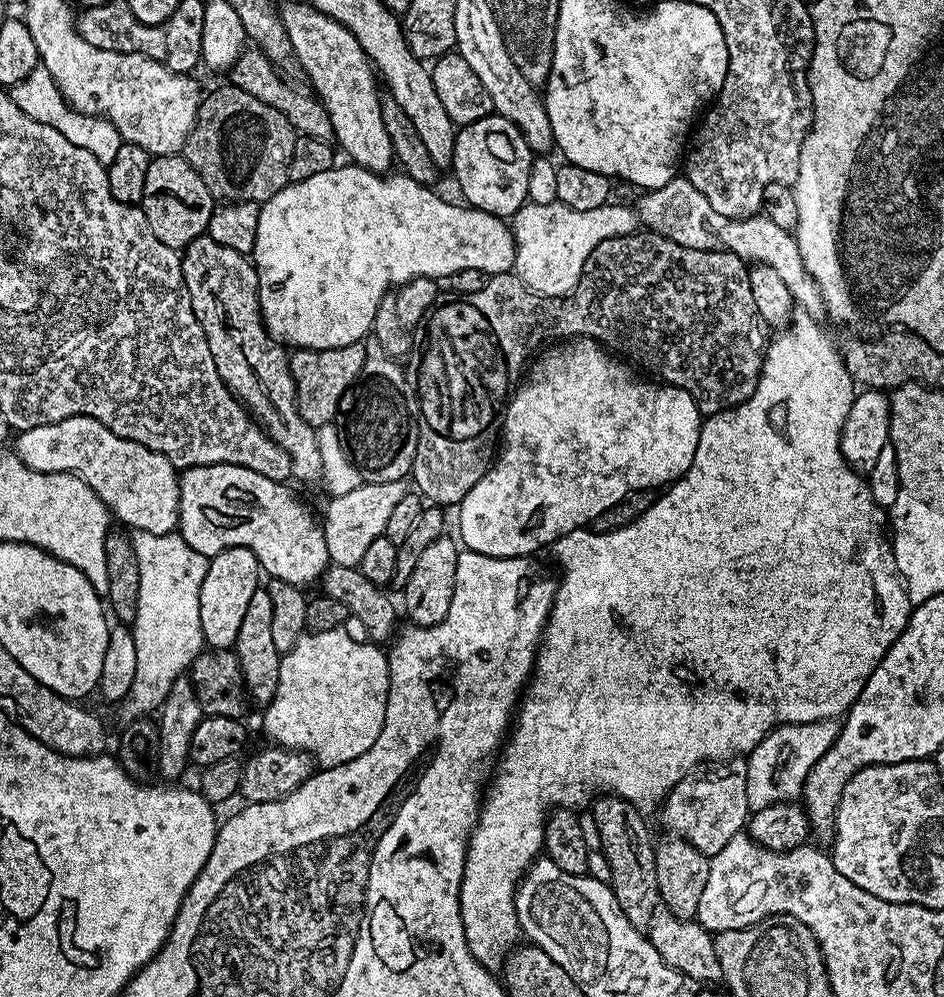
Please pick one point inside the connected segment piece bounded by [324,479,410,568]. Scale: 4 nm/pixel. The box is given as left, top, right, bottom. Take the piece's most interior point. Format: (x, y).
(355, 519)

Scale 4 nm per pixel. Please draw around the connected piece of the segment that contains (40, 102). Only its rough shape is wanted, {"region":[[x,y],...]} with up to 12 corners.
{"region":[[30,70],[10,95],[34,122],[54,126],[105,166],[117,163],[118,130],[75,112],[50,70]]}

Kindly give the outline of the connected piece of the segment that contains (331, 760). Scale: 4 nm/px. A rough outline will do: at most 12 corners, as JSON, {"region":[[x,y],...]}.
{"region":[[305,631],[263,709],[320,768],[361,756],[388,705],[383,647]]}

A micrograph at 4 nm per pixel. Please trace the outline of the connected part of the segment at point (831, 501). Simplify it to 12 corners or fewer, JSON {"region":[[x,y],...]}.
{"region":[[779,333],[618,532],[576,528],[460,883],[521,939],[548,806],[655,813],[843,717],[912,617]]}

